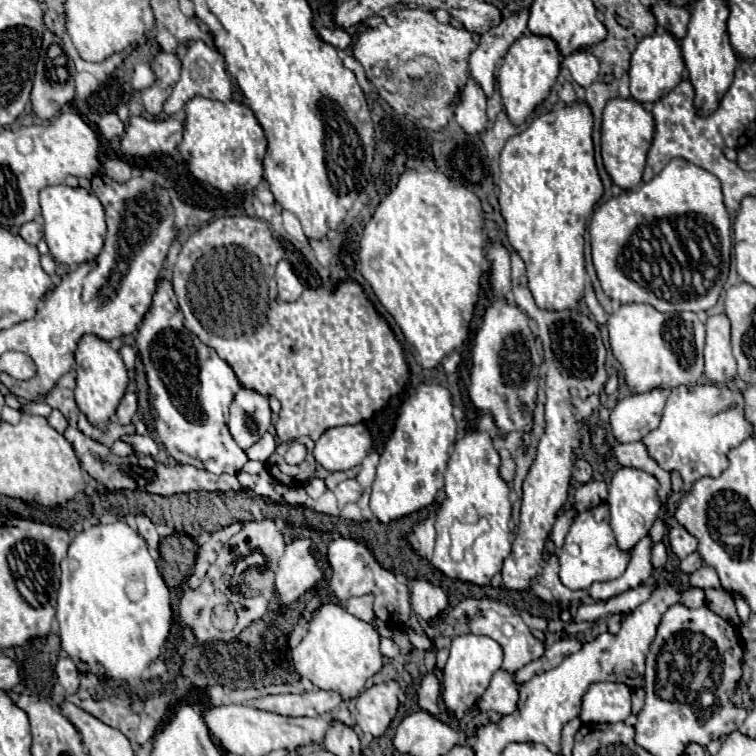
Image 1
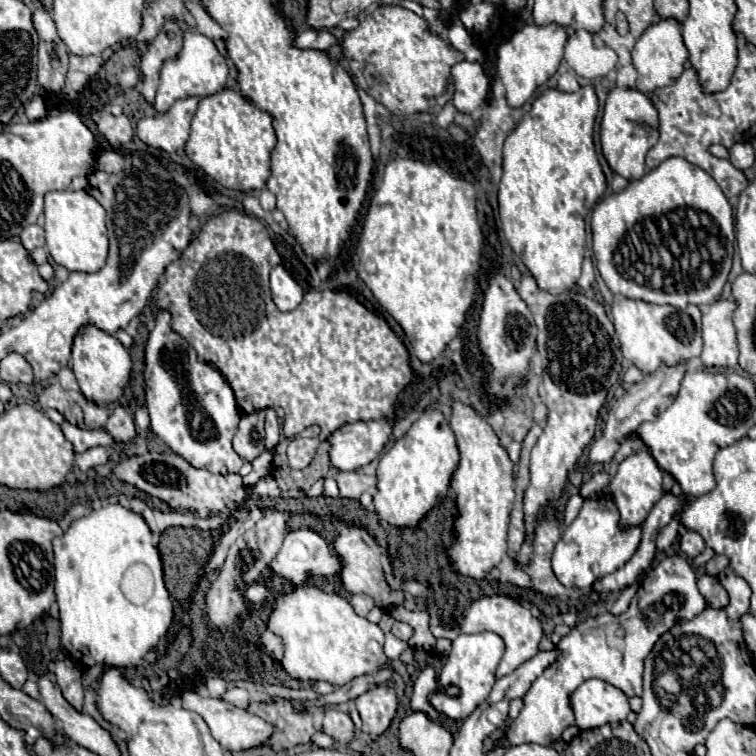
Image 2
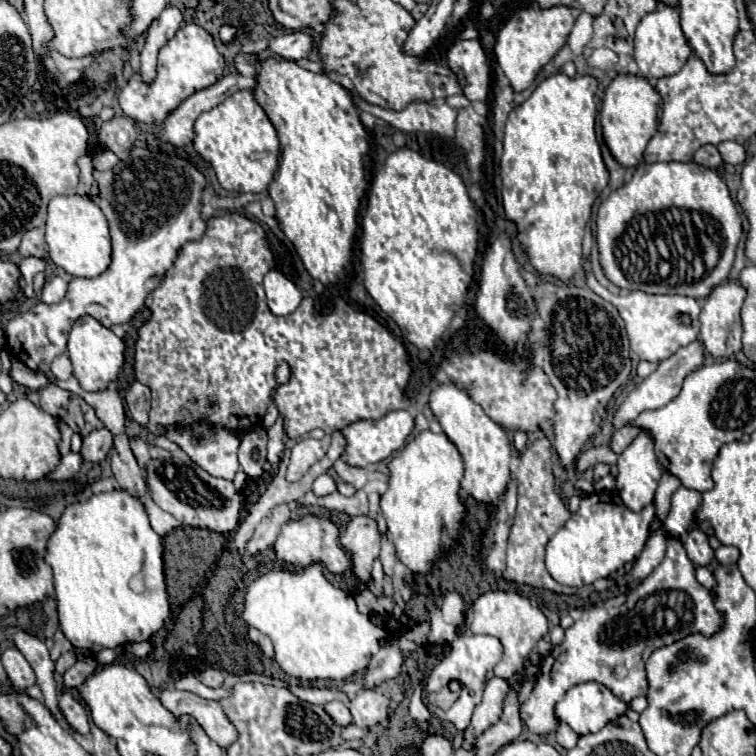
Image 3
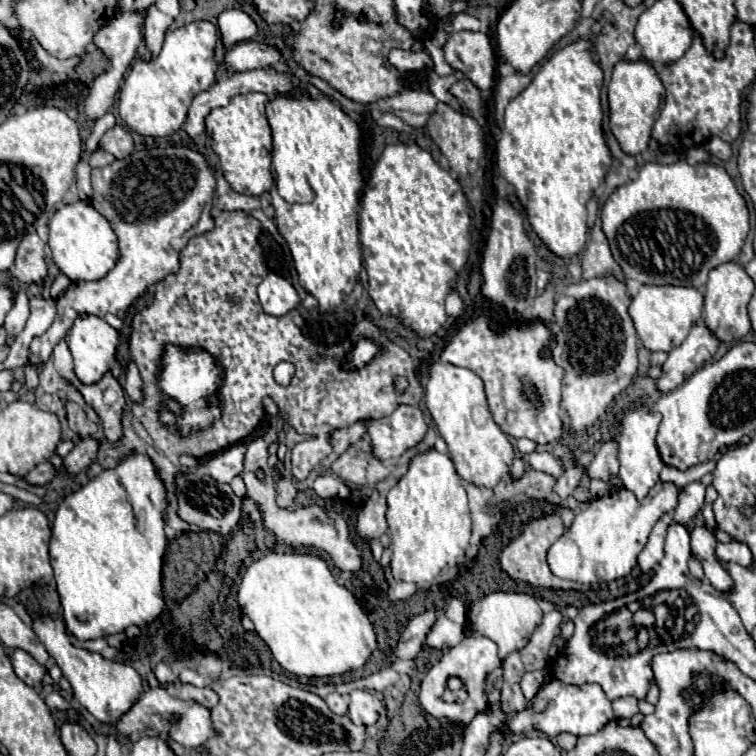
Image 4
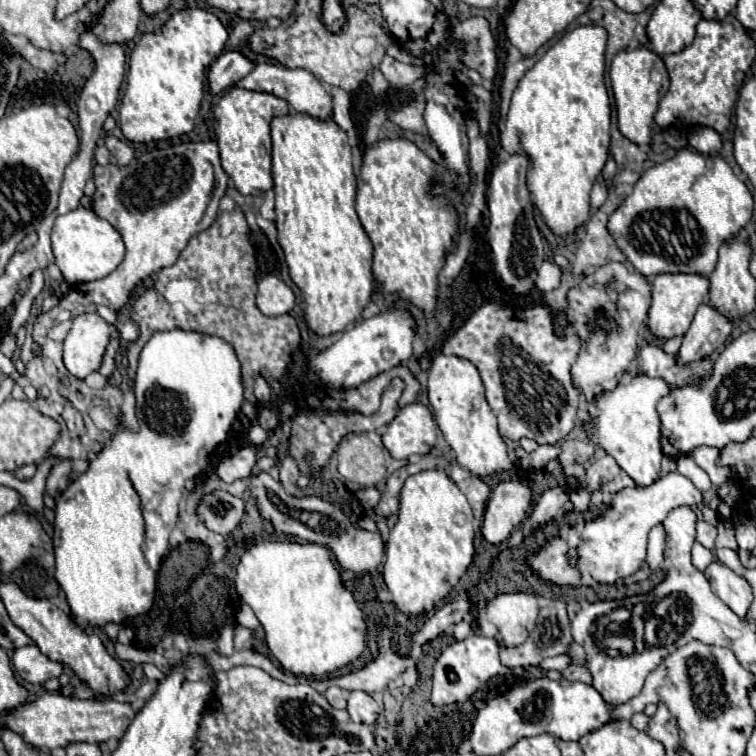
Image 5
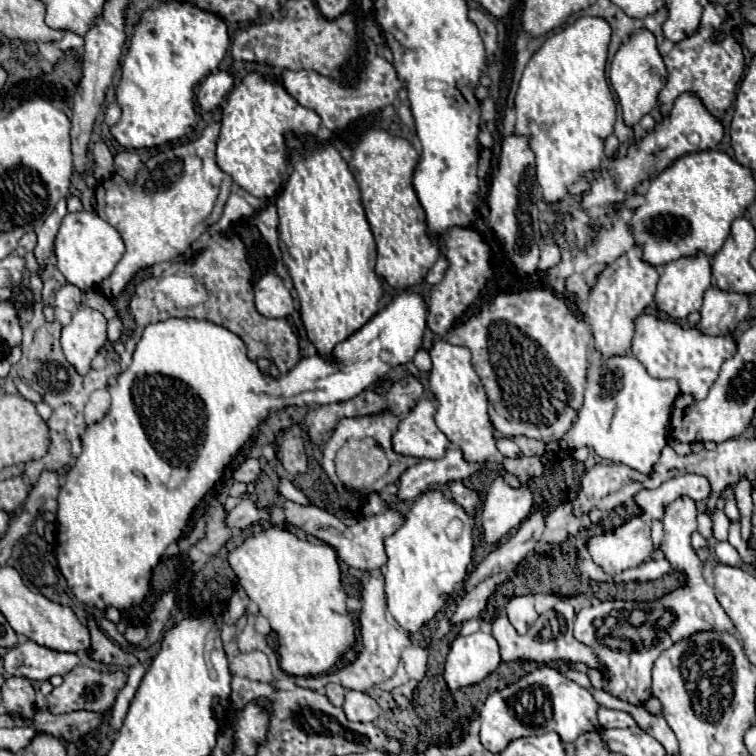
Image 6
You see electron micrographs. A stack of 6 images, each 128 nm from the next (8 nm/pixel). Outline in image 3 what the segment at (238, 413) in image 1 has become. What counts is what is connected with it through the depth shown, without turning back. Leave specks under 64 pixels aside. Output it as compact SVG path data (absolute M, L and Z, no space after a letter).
M254 426L242 434L238 460L250 478L262 476L262 464L266 462L266 430L262 426Z

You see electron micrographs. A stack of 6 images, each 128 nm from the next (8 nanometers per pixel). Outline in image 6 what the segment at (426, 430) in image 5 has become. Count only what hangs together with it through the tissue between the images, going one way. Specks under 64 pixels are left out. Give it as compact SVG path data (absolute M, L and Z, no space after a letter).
M418 400L406 418L400 420L392 446L394 452L412 458L440 458L446 452L448 438L434 424L434 404L430 400Z

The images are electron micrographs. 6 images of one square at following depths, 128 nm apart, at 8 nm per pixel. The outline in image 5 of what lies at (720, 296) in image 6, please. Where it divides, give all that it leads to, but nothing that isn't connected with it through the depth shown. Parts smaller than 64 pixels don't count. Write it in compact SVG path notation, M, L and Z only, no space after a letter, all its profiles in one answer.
M702 304L682 338L682 346L676 352L676 362L692 364L706 356L718 354L724 348L732 326L734 324L726 316L720 316L710 304Z

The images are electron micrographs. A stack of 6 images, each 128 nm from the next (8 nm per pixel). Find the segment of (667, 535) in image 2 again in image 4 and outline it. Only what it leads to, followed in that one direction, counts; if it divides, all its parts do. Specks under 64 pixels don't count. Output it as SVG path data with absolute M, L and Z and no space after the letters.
M709 473L702 477L698 482L692 482L688 486L684 486L680 492L678 492L678 506L674 510L674 522L676 524L690 524L696 514L702 510L704 506L704 492L706 492L706 486L712 483L713 474Z

